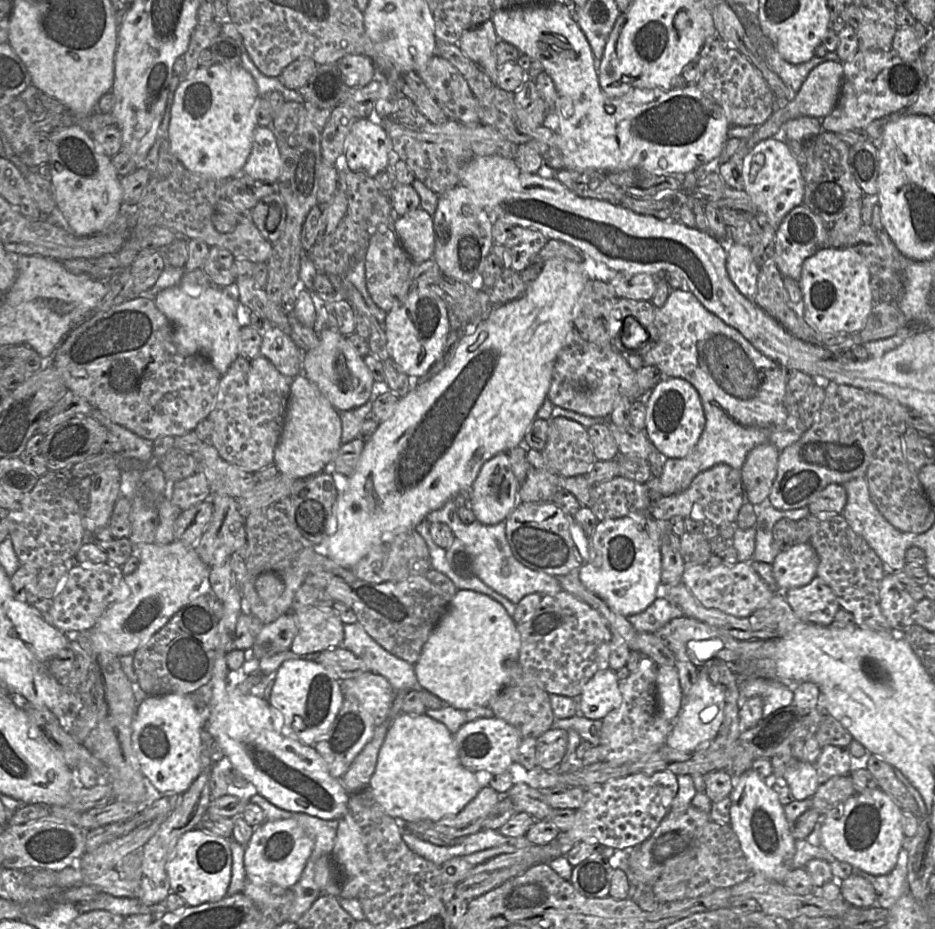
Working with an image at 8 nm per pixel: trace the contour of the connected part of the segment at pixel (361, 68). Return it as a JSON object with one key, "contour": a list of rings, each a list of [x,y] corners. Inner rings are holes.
{"contour":[[[348,54],[337,62],[337,66],[348,88],[362,88],[376,79],[375,65],[368,56]]]}

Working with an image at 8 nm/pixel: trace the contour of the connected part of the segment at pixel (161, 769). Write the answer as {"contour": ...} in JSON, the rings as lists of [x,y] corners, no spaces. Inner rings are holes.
{"contour":[[[191,695],[142,696],[132,724],[131,743],[144,776],[163,796],[182,795],[202,771],[203,722]]]}

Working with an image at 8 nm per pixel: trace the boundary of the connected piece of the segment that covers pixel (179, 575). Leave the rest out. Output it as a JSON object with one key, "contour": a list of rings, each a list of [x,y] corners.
{"contour":[[[179,541],[170,544],[139,544],[133,545],[132,555],[140,561],[138,569],[133,574],[124,576],[118,589],[118,597],[99,618],[96,625],[88,630],[91,632],[96,656],[97,652],[103,651],[109,651],[117,656],[133,654],[163,628],[183,606],[199,595],[211,592],[210,567],[201,560],[193,545],[186,545]]]}

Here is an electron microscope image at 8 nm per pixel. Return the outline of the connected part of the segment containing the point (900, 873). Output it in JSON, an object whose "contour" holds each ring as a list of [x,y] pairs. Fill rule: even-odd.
{"contour":[[[897,864],[890,873],[881,876],[874,876],[857,868],[852,874],[865,878],[873,885],[877,893],[877,905],[884,909],[889,909],[908,891],[906,866]]]}

